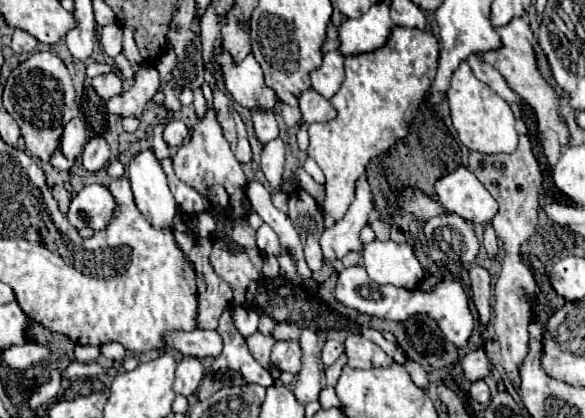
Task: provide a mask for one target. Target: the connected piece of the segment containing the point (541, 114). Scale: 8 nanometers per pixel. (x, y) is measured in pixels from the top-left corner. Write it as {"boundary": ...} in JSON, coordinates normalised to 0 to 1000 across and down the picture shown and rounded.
{"boundary":[[[885,41],[885,45],[875,45],[868,60],[862,65],[848,65],[848,79],[858,89],[858,112],[855,117],[844,117],[844,122],[831,122],[821,132],[821,141],[841,160],[848,160],[865,199],[872,203],[875,218],[882,218],[913,266],[916,266],[916,280],[920,280],[920,313],[933,313],[933,309],[944,309],[957,342],[968,342],[971,337],[971,304],[957,289],[954,280],[954,246],[950,246],[950,218],[926,189],[923,170],[920,170],[920,151],[916,151],[916,132],[913,132],[913,117],[909,117],[909,74],[903,65],[903,50],[896,41]]]}

